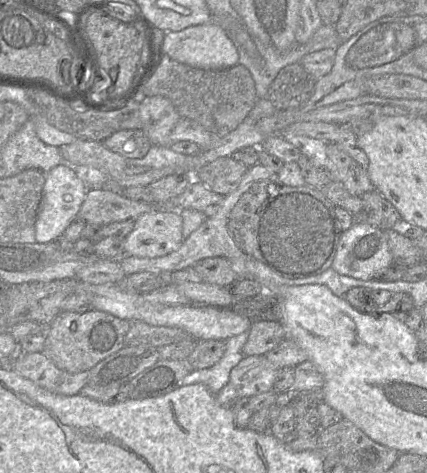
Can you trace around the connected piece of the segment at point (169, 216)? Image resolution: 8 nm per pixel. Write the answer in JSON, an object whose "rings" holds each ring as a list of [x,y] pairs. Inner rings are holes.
{"rings":[[[155,209],[142,214],[134,222],[132,232],[124,239],[125,256],[156,258],[170,254],[183,242],[182,218],[177,209]]]}

